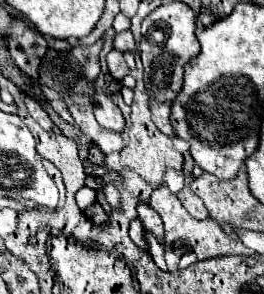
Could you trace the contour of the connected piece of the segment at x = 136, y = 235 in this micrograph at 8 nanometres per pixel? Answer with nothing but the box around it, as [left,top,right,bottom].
[129,218,147,248]

